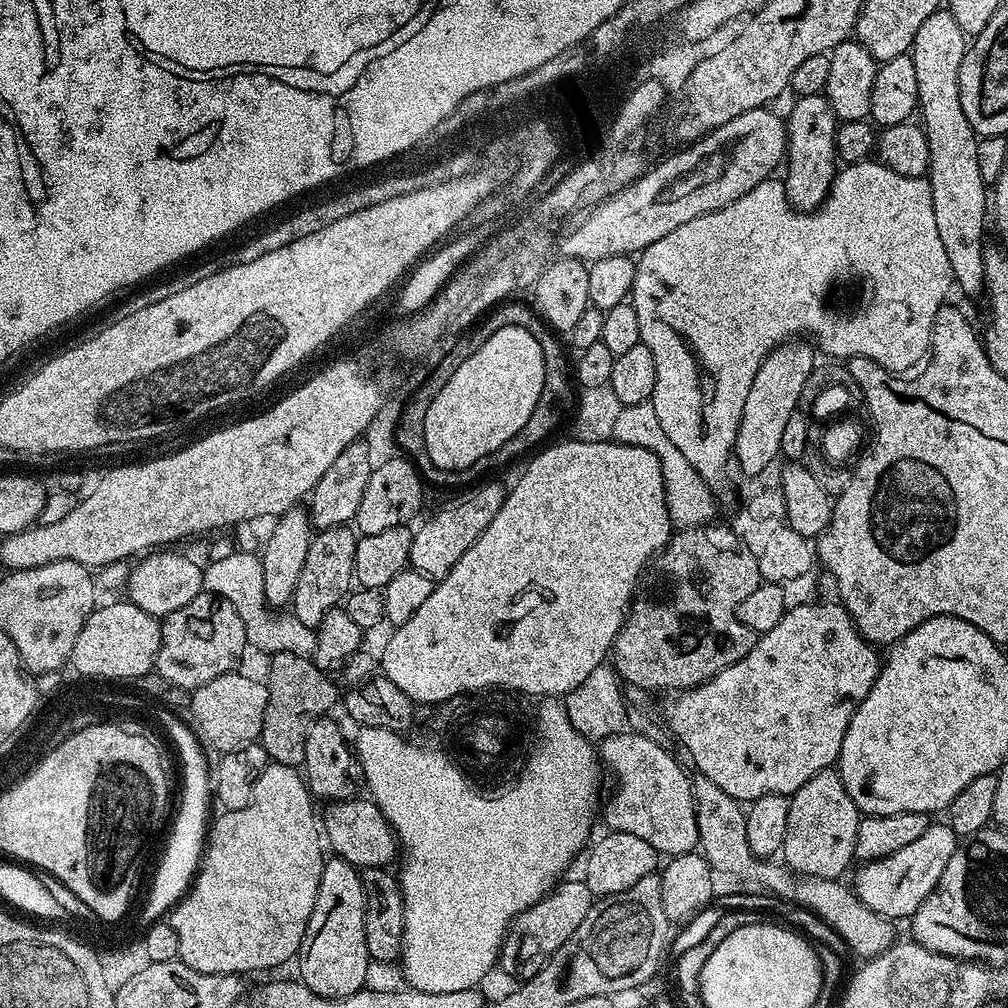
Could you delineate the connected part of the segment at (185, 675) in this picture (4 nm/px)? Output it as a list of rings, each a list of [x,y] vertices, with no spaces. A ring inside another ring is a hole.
[[[202,591],[194,602],[160,620],[160,649],[155,671],[170,682],[191,690],[233,671],[248,644],[242,618],[226,598]]]

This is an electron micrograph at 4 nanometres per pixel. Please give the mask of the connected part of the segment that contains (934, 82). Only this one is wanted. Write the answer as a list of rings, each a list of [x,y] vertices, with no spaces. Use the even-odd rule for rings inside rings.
[[[939,10],[926,18],[926,22],[919,27],[910,55],[914,62],[914,75],[918,78],[918,120],[930,146],[930,166],[926,179],[934,202],[934,222],[938,226],[946,258],[950,258],[953,281],[966,295],[976,296],[984,292],[984,215],[990,212],[990,192],[982,173],[978,171],[978,137],[970,122],[966,122],[958,90],[958,74],[965,51],[966,37],[958,22],[954,22],[947,10]]]

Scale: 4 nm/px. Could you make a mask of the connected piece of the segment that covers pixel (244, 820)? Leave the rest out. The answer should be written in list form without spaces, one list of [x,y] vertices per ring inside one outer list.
[[[269,762],[254,786],[252,801],[242,810],[225,811],[220,814],[224,816],[218,817],[217,820],[215,817],[206,836],[206,847],[202,853],[199,869],[188,891],[176,901],[170,912],[170,923],[174,926],[174,934],[178,934],[178,950],[180,951],[178,959],[186,966],[190,966],[190,970],[219,976],[264,972],[267,968],[276,968],[279,964],[286,963],[291,956],[293,959],[299,953],[300,943],[306,934],[306,926],[310,922],[310,914],[314,910],[314,902],[318,898],[318,882],[322,882],[322,870],[326,859],[326,848],[322,843],[322,828],[318,823],[318,812],[312,809],[312,804],[314,805],[314,797],[308,790],[305,777],[296,768]]]

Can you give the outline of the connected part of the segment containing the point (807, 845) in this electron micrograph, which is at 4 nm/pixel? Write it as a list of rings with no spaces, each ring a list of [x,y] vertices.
[[[825,770],[810,778],[806,786],[792,793],[788,805],[790,814],[782,849],[783,863],[801,876],[841,879],[845,875],[843,872],[854,864],[862,813],[854,806],[850,794],[846,794],[839,771]]]

